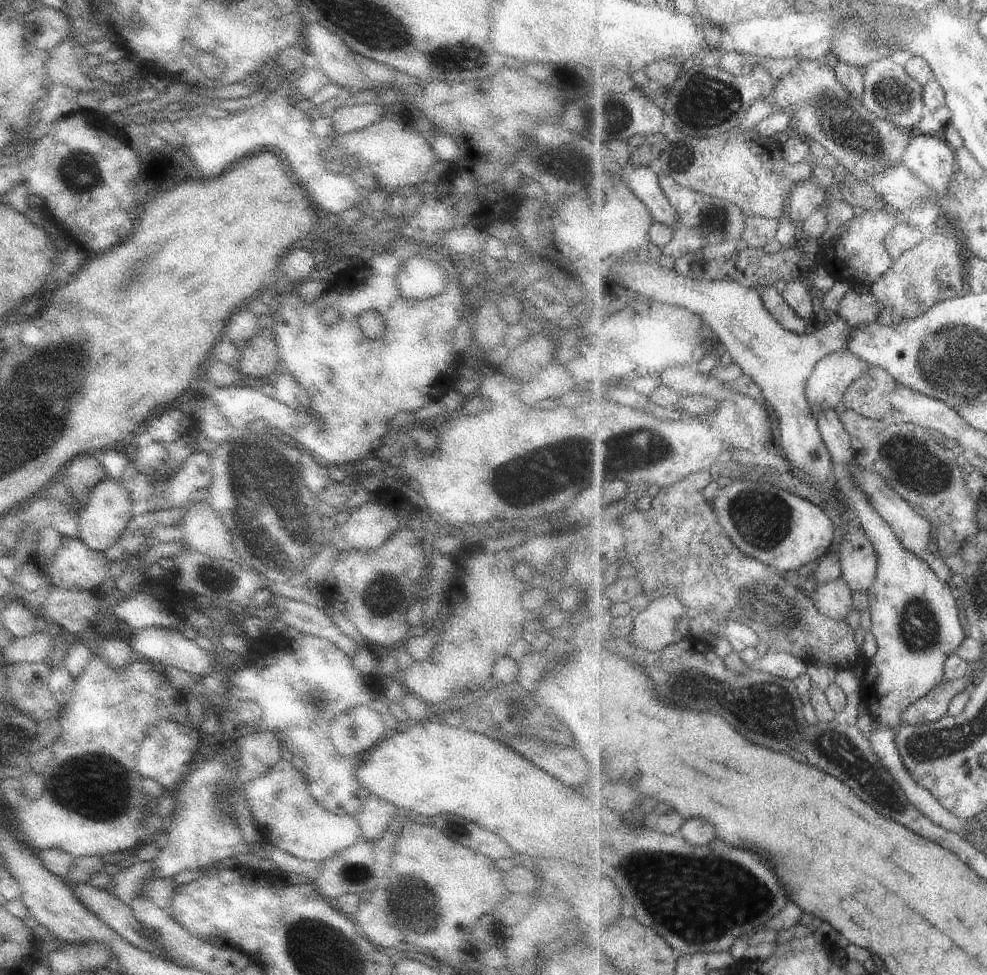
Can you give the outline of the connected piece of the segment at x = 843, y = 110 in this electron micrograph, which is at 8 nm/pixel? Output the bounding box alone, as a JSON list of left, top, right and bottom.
[765,56,913,181]

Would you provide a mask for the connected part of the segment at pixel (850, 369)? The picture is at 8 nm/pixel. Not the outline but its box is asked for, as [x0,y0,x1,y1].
[806,348,872,414]

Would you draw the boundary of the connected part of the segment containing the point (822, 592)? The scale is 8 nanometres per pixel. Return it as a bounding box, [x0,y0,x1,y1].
[811,576,855,620]

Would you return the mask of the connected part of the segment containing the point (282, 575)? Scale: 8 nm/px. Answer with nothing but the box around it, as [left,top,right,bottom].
[208,427,326,584]

